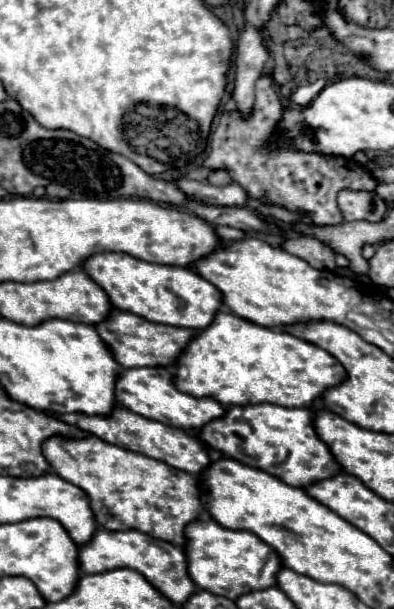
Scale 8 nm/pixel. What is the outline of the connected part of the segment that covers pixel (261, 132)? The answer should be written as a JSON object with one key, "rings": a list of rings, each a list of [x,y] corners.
{"rings":[[[262,75],[256,81],[256,101],[254,101],[254,109],[250,115],[242,115],[240,111],[224,111],[220,115],[220,123],[216,127],[216,131],[212,133],[212,141],[210,141],[210,153],[204,159],[204,167],[206,169],[224,169],[230,173],[232,181],[238,183],[248,197],[258,199],[264,205],[276,205],[276,207],[284,207],[290,211],[302,211],[306,213],[316,225],[338,225],[342,223],[342,213],[338,211],[336,205],[336,195],[342,189],[362,189],[362,191],[370,191],[376,189],[376,179],[370,175],[368,169],[364,169],[360,163],[356,163],[354,159],[346,159],[346,157],[332,157],[332,155],[320,155],[320,153],[304,153],[298,151],[294,147],[290,147],[288,143],[280,145],[276,151],[268,151],[264,145],[268,141],[272,141],[274,135],[274,125],[278,125],[280,117],[282,117],[284,105],[278,97],[276,85],[272,83],[270,77]]]}

